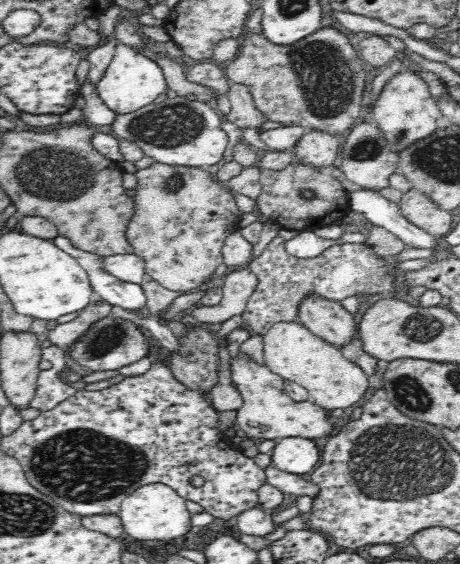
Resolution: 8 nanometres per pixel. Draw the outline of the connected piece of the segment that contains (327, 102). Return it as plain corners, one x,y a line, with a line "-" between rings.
322,27
292,45
278,45
270,43
266,36
252,33
246,28
240,42
239,53
227,66
225,74
230,83
249,87
254,106
268,120
282,123
286,127
298,125
308,130
327,131
338,136
350,129
350,125
358,119
369,69
356,54
352,41
338,29

